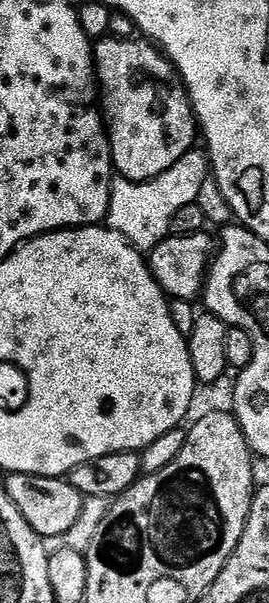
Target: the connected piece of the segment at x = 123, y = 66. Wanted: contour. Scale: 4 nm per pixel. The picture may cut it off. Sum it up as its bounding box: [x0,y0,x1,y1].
[93,38,199,182]

